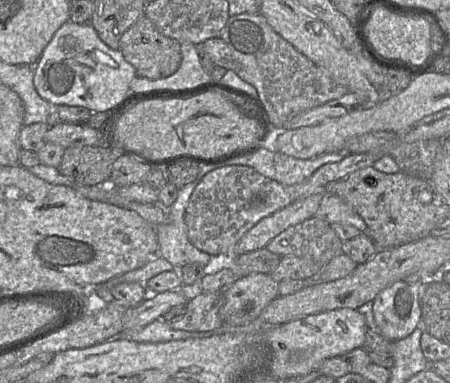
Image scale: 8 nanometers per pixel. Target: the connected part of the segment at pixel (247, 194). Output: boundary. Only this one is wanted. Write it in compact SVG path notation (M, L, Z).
M383 152L344 154L339 162L318 168L304 181L285 185L263 176L249 166L223 166L208 172L194 189L185 211L185 224L190 242L209 255L226 254L233 258L233 247L261 219L314 193L327 191L331 183L373 164Z

